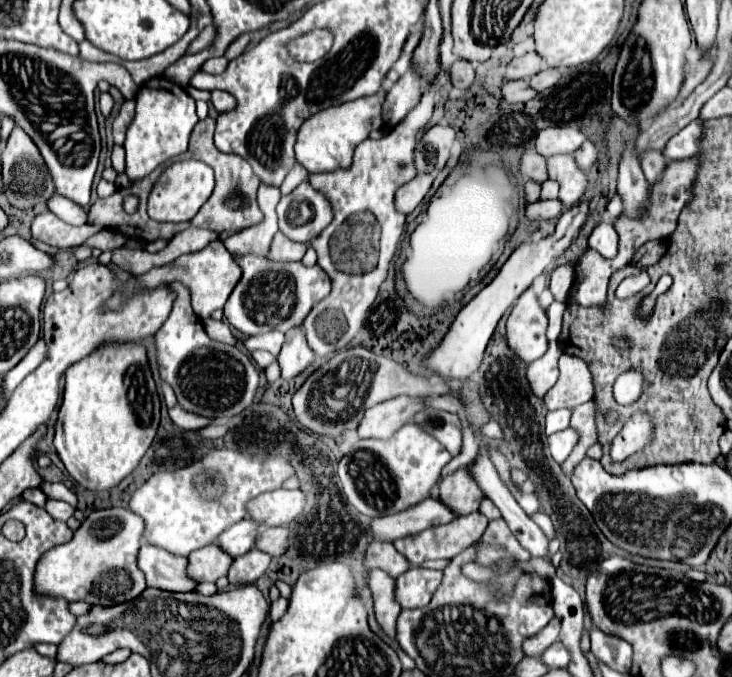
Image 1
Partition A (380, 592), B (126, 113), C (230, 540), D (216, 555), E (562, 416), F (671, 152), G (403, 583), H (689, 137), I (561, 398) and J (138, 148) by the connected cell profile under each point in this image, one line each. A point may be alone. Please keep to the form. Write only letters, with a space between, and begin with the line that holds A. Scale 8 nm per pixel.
A
B
C
D
E
F H
G
I
J

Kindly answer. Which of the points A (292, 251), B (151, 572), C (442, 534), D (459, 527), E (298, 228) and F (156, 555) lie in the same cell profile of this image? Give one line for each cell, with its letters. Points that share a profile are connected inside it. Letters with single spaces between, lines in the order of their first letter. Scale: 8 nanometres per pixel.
A
B F
C D
E

